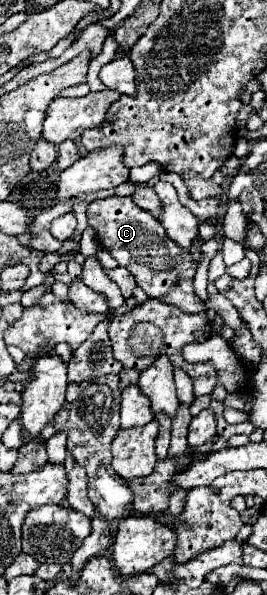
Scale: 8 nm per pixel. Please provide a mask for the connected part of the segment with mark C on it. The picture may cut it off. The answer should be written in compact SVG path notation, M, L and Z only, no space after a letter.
M107 197L95 199L87 207L89 223L95 227L97 237L105 247L111 249L111 255L121 267L125 267L137 281L137 285L149 295L165 303L171 303L185 313L203 313L205 303L193 291L193 277L197 271L197 261L189 251L175 245L153 213L139 209L131 197Z

